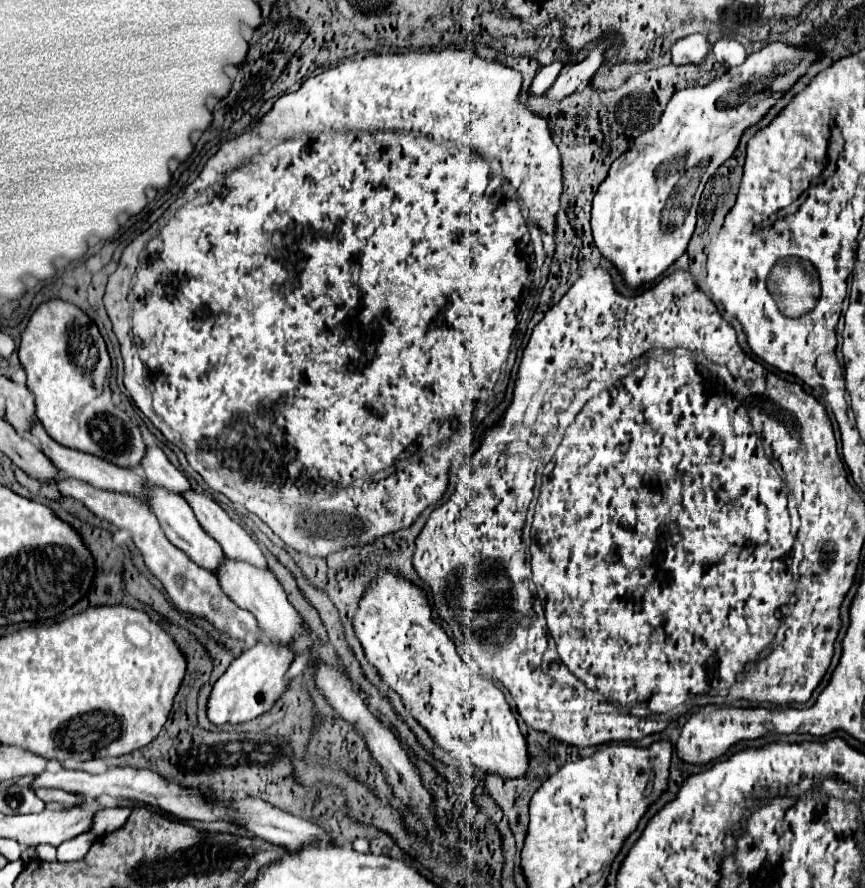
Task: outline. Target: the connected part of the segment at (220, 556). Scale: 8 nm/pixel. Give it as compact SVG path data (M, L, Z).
M155 486L151 488L149 500L151 500L153 514L157 516L157 520L159 520L161 528L163 528L167 540L169 540L173 546L177 546L179 550L183 550L197 566L207 568L209 572L217 574L219 568L221 568L221 564L223 564L223 560L225 560L225 552L223 552L223 548L215 542L215 538L211 538L211 536L201 528L201 524L195 520L195 514L193 514L193 510L189 508L189 504L187 504L183 498L175 496L173 492L167 494L167 492L163 492L163 488L155 488Z

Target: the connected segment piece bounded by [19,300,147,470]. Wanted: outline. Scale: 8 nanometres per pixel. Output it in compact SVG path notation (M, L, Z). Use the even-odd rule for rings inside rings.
M49 300L43 302L31 316L25 332L21 334L19 344L19 360L27 372L27 386L35 394L37 404L37 418L43 424L45 432L59 444L99 456L111 464L121 468L137 468L147 452L143 442L141 430L131 422L131 418L121 412L113 402L111 394L107 392L107 372L111 370L111 358L107 354L105 340L101 338L97 326L83 314L77 306L65 300Z

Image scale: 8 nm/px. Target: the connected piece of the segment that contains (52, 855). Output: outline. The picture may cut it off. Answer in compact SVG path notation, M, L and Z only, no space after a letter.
M41 844L36 847L36 853L39 860L46 862L56 861L56 848L49 844Z

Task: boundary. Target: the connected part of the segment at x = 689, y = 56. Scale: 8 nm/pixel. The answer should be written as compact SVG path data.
M691 34L677 40L671 48L673 64L699 64L711 52L711 42L705 34Z

